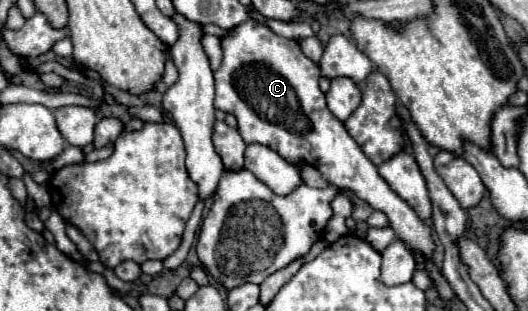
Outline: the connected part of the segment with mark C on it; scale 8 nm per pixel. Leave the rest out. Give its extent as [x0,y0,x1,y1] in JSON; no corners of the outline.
[215,19,433,257]

